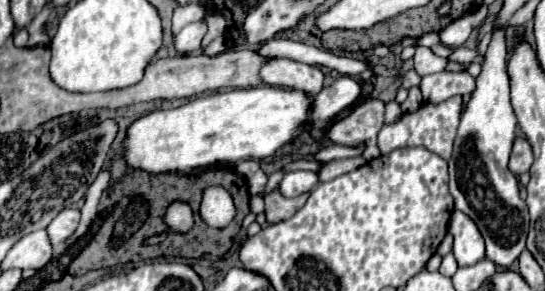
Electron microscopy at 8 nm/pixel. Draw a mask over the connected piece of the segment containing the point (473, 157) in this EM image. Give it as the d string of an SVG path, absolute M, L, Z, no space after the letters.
M497 30L487 48L483 72L477 78L477 88L461 116L453 156L449 160L449 190L455 200L455 210L465 212L483 234L487 244L487 258L503 268L509 268L525 248L529 212L527 204L519 198L519 182L507 168L517 118L509 100L505 50L505 32Z

